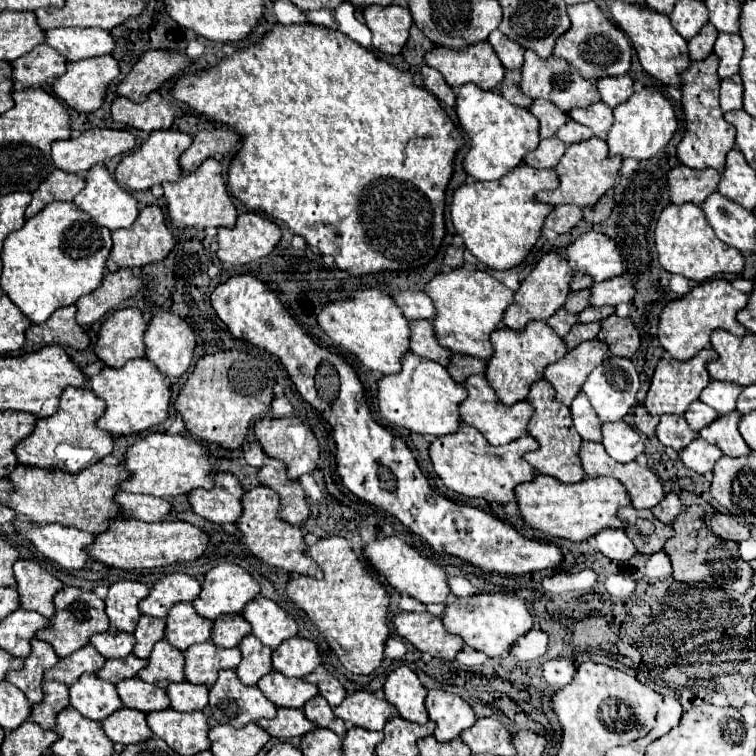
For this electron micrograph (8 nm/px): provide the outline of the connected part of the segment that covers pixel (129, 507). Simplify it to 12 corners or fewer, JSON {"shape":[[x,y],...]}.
{"shape":[[119,493],[123,515],[139,521],[163,521],[173,501]]}

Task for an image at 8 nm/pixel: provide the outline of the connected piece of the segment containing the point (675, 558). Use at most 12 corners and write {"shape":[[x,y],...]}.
{"shape":[[687,507],[663,551],[673,579],[745,595],[753,569]]}

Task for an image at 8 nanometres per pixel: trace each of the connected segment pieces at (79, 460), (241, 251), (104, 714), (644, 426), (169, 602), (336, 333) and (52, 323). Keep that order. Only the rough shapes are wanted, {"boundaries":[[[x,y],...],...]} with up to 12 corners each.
{"boundaries":[[[69,387],[17,447],[23,465],[77,473],[113,451],[105,401]],[[247,211],[221,227],[217,257],[245,265],[269,255],[281,229]],[[97,675],[69,687],[71,707],[103,721],[123,707],[117,687]],[[645,407],[635,409],[635,427],[645,435],[655,435],[659,417]],[[165,575],[139,603],[143,615],[165,617],[175,603],[191,603],[201,583]],[[379,289],[321,309],[319,327],[383,375],[411,351],[409,321]],[[61,307],[27,329],[33,345],[87,349],[91,339],[75,321],[77,307]]]}

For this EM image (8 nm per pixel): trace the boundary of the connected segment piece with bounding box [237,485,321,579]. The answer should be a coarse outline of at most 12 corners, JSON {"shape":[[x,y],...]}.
{"shape":[[279,495],[241,499],[241,543],[287,573],[321,579],[305,555],[305,529],[279,517]]}

